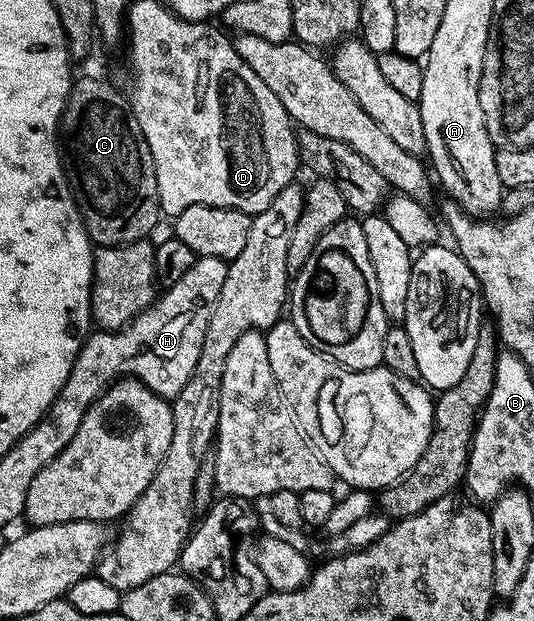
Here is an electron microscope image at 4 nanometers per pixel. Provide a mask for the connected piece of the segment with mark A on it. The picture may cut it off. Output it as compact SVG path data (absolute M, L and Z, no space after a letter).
M440 21L435 39L423 59L423 93L419 100L428 162L431 167L433 162L432 170L435 175L437 170L440 181L449 191L448 196L456 200L466 214L474 217L487 217L489 213L497 211L505 190L499 180L498 170L495 169L497 151L483 121L483 105L479 105L479 81L483 73L483 57L488 40L489 35L479 35L479 41L465 41L465 37L445 35L445 22Z

